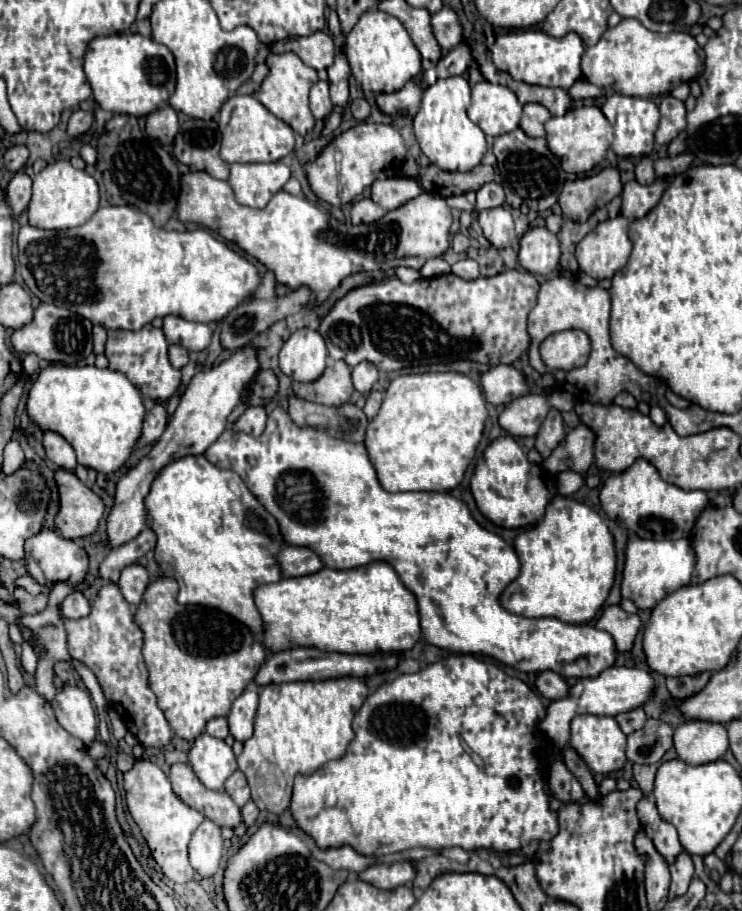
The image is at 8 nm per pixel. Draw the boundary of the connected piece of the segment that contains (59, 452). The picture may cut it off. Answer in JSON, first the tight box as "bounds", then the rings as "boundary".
{"bounds":[44,432,76,472],"boundary":[[[44,432],[44,450],[48,460],[52,460],[58,468],[74,472],[76,470],[76,454],[74,448],[56,432]]]}

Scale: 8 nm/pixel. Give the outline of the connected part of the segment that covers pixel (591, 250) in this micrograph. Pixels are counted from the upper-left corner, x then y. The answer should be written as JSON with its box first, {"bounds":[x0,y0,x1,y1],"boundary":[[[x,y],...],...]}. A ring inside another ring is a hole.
{"bounds":[576,216,632,280],"boundary":[[[624,216],[600,222],[576,246],[576,260],[580,270],[596,280],[612,278],[618,270],[622,270],[632,250],[626,230],[628,220],[624,220]]]}

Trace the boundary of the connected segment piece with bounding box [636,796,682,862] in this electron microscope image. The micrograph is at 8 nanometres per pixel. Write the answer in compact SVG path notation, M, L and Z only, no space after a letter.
M648 796L640 798L640 802L636 804L636 812L640 826L644 828L646 836L652 840L656 850L666 858L666 862L672 862L682 852L682 844L678 840L676 828L660 818L656 804L648 800Z

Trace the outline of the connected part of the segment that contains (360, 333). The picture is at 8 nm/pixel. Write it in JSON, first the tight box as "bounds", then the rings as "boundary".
{"bounds":[320,270,538,372],"boundary":[[[508,270],[492,278],[480,276],[474,282],[462,280],[456,274],[420,278],[414,284],[404,284],[398,278],[388,278],[378,284],[348,292],[322,320],[320,334],[328,346],[328,354],[332,360],[344,360],[348,366],[356,366],[366,360],[382,372],[420,364],[454,362],[464,358],[488,366],[514,364],[522,356],[522,352],[528,350],[530,344],[526,318],[536,304],[538,288],[538,280],[530,272],[520,270]]]}

